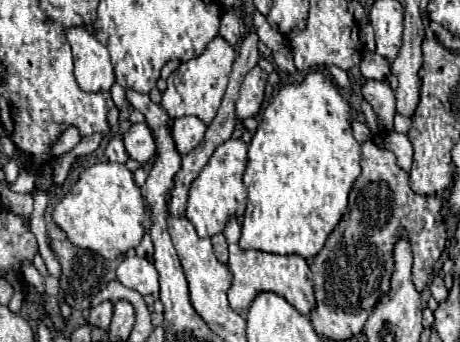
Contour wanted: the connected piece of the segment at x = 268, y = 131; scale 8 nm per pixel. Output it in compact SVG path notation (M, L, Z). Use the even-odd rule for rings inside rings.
M311 72L301 84L289 84L279 90L263 112L261 124L249 144L249 164L243 182L249 192L243 216L239 246L243 250L263 250L273 254L297 254L313 258L325 244L327 236L347 212L349 192L361 174L361 146L351 134L349 104L339 90L321 74Z

